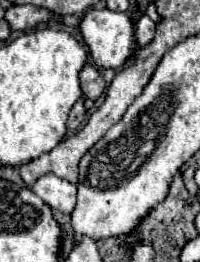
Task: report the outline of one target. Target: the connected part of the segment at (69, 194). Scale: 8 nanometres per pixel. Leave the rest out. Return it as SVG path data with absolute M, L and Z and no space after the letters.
M43 175L41 179L37 179L31 191L39 195L53 211L61 213L71 213L77 201L77 187L55 175Z

